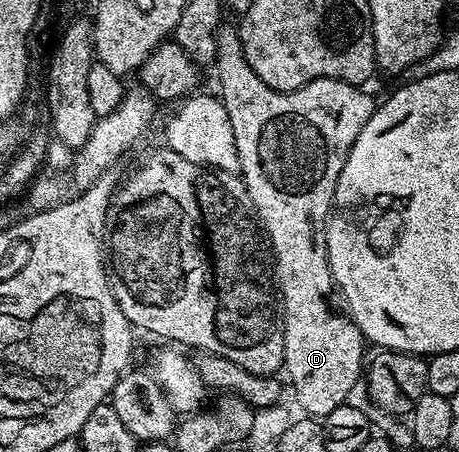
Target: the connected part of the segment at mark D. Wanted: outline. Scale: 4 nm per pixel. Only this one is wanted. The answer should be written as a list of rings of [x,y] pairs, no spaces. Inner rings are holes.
[[[228,24],[222,25],[217,33],[217,60],[215,69],[217,69],[217,86],[221,102],[227,108],[227,116],[231,116],[231,128],[235,131],[235,148],[239,152],[239,164],[241,165],[239,177],[245,183],[247,192],[251,196],[251,204],[257,213],[257,221],[260,222],[262,231],[268,241],[271,251],[272,261],[275,263],[275,290],[279,295],[279,313],[282,317],[281,323],[285,331],[283,332],[283,348],[285,349],[284,373],[289,373],[289,382],[293,385],[293,394],[297,397],[297,402],[302,406],[306,415],[312,416],[318,420],[324,419],[326,414],[335,412],[335,408],[346,405],[347,394],[355,384],[362,381],[363,361],[366,359],[367,343],[365,337],[361,334],[361,329],[353,323],[353,319],[344,313],[332,314],[329,311],[329,302],[325,297],[329,293],[334,293],[335,287],[331,268],[327,260],[327,240],[325,239],[325,223],[329,220],[329,212],[333,208],[333,197],[335,196],[335,184],[339,180],[339,172],[343,172],[343,164],[347,164],[347,156],[359,136],[363,132],[363,124],[371,120],[375,109],[375,101],[371,95],[361,86],[352,86],[349,82],[335,80],[334,78],[317,78],[314,82],[309,82],[297,90],[273,90],[247,64],[247,60],[241,51],[241,40],[236,29],[233,30]]]

